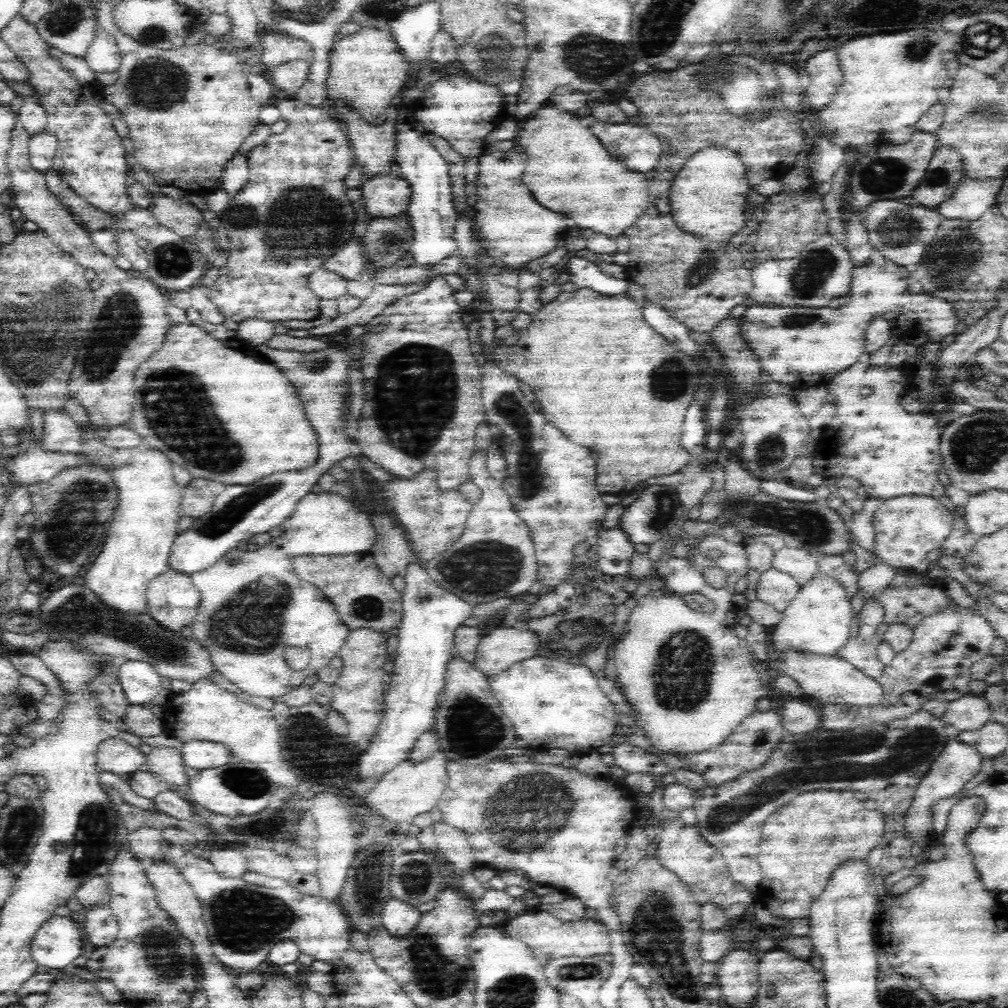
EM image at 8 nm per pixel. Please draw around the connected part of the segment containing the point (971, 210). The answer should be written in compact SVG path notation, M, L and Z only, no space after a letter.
M964 176L954 189L952 196L942 202L942 206L938 208L937 212L942 219L946 220L965 220L966 222L978 220L995 204L1002 185L1003 179L974 180Z

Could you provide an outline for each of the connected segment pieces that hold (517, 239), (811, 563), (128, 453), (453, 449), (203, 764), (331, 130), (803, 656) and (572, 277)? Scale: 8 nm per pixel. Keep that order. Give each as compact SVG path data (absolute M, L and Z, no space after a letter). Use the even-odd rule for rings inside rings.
M517 148L506 152L489 149L478 157L477 201L472 211L480 228L485 252L514 269L521 269L531 260L552 252L566 232L564 216L540 206L524 185L526 156L522 154Z
M784 546L775 551L772 567L789 574L802 587L820 573L818 559L819 555L807 550Z
M70 396L66 400L64 411L70 414L75 422L83 424L87 430L83 433L83 454L98 463L100 468L113 478L113 483L118 487L118 502L114 514L107 528L107 538L102 550L96 558L96 562L85 572L86 588L96 593L96 597L108 607L112 607L123 613L140 614L145 612L147 603L147 588L149 582L169 568L169 556L171 547L177 538L178 520L180 520L180 488L172 480L172 462L158 450L146 448L144 452L140 448L113 449L98 441L98 437L90 431L87 411Z
M438 276L432 280L428 286L422 290L402 296L396 302L390 303L382 312L375 316L368 324L367 331L361 336L363 340L364 354L359 358L359 369L363 376L364 412L362 412L362 422L358 422L358 443L356 444L360 455L365 455L376 466L380 466L391 476L400 478L414 478L422 475L427 469L436 471L436 482L438 490L457 490L457 488L470 481L470 458L475 452L475 433L480 423L486 422L485 410L482 401L482 374L480 364L476 361L472 351L470 351L470 340L468 339L468 323L470 322L472 310L467 307L460 307L454 298L455 290L446 282L443 276Z
M188 740L183 742L180 752L187 767L196 770L208 770L228 764L232 753L223 744L208 741Z
M296 98L278 100L274 106L280 110L281 120L288 122L287 128L280 134L270 135L264 144L256 146L250 151L250 154L247 154L248 184L236 196L229 198L227 208L219 215L220 224L226 229L229 237L228 257L226 264L220 268L219 277L211 285L208 297L216 305L217 311L226 320L232 320L232 322L240 323L246 318L260 318L278 325L278 322L286 322L286 320L314 320L320 315L319 302L321 298L310 290L310 285L308 285L310 274L318 267L322 267L352 235L359 237L361 241L364 232L366 232L368 221L371 219L362 197L356 202L352 202L347 196L347 188L343 180L347 170L353 165L353 150L346 131L343 129L342 124L335 119L332 111L330 109L312 108ZM268 230L274 230L274 236L268 236Z
M788 650L780 654L778 663L785 675L790 676L801 686L802 693L814 696L818 707L824 704L846 704L857 707L875 704L878 706L882 702L882 685L838 655L820 656L804 653L801 650Z
M573 256L564 267L568 280L576 284L576 288L588 288L598 294L614 296L626 292L626 278L624 280L610 277L604 273L594 261L586 257Z

